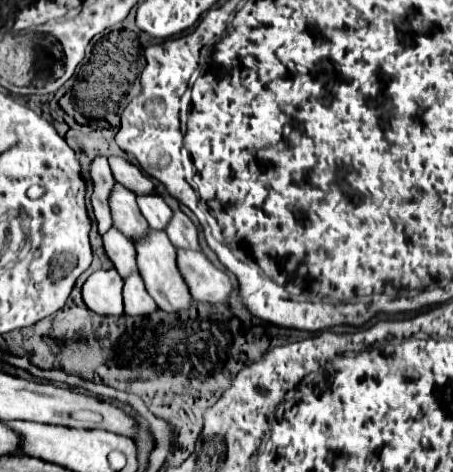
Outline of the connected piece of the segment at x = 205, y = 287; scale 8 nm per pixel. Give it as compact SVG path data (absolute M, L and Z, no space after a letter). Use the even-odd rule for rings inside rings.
M177 250L177 266L189 286L193 300L207 304L227 304L233 290L231 280L223 270L213 266L203 252Z

